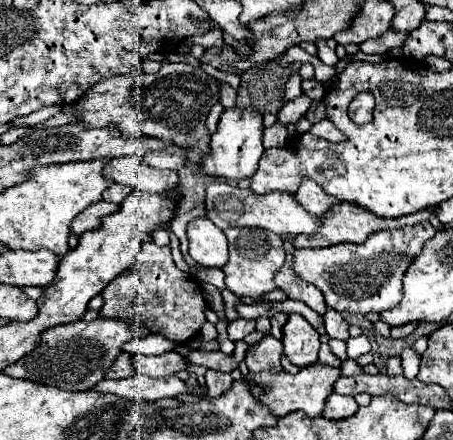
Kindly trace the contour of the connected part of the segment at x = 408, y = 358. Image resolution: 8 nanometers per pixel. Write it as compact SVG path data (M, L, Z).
M407 345L407 347L403 349L403 353L401 353L401 359L403 359L403 371L405 371L403 375L409 377L409 379L413 379L413 377L417 375L417 371L419 371L421 355L415 351L413 345Z

